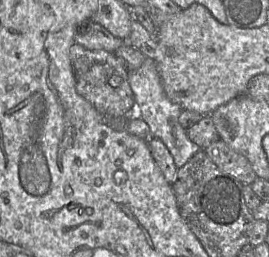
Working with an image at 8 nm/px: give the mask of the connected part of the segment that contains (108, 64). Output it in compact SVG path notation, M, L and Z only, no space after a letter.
M79 43L70 47L70 59L76 79L77 93L90 102L108 119L126 119L134 111L134 95L123 61L115 53L105 50L89 50Z

